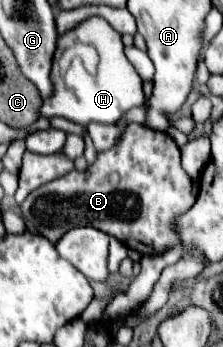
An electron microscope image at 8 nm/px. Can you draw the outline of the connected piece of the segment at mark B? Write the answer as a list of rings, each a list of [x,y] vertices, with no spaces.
[[[132,122],[130,126],[126,126],[126,132],[122,132],[122,136],[118,138],[118,144],[114,144],[114,148],[106,152],[100,152],[98,160],[92,166],[88,166],[86,172],[72,170],[60,176],[58,180],[44,184],[42,188],[36,188],[22,202],[20,208],[26,224],[44,238],[48,238],[52,244],[56,244],[60,236],[66,234],[70,228],[94,226],[118,238],[124,246],[128,246],[134,252],[140,252],[142,256],[156,256],[178,244],[174,240],[174,216],[182,216],[182,212],[186,212],[192,204],[192,180],[180,166],[180,150],[176,142],[166,132],[158,132]]]

